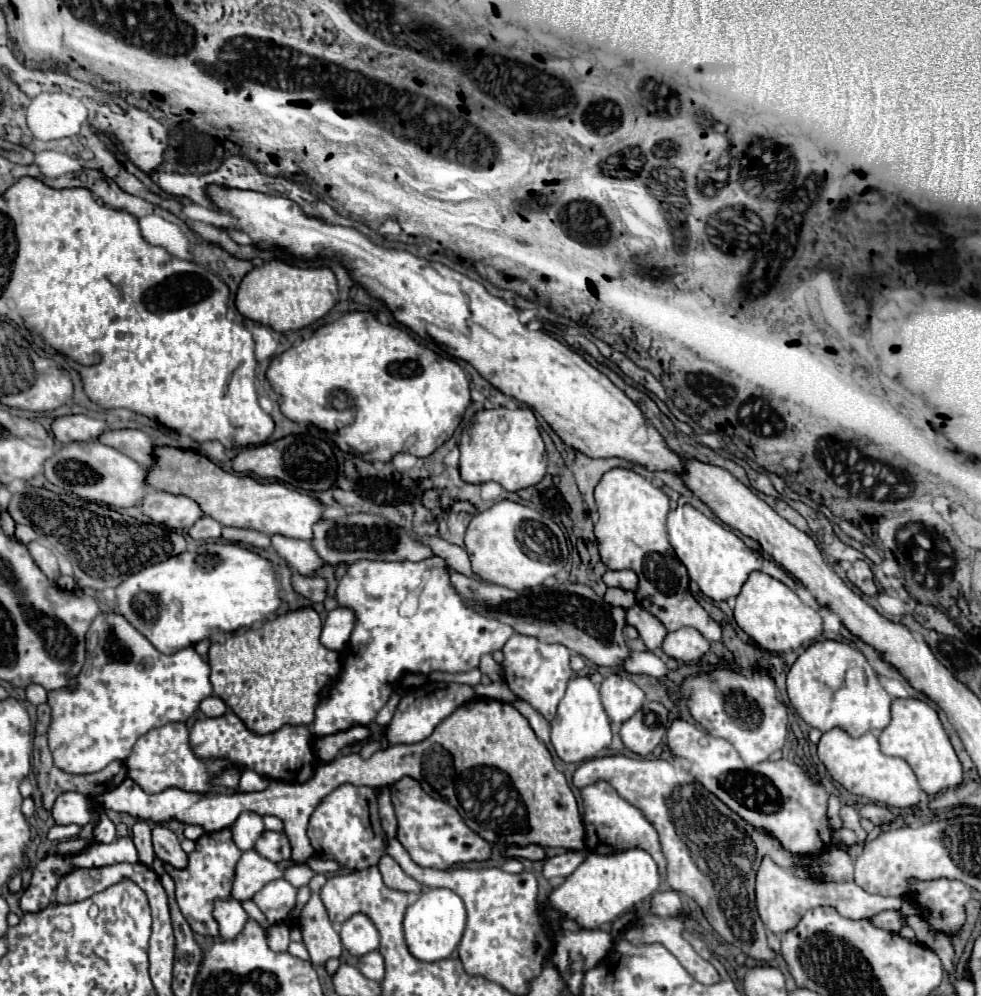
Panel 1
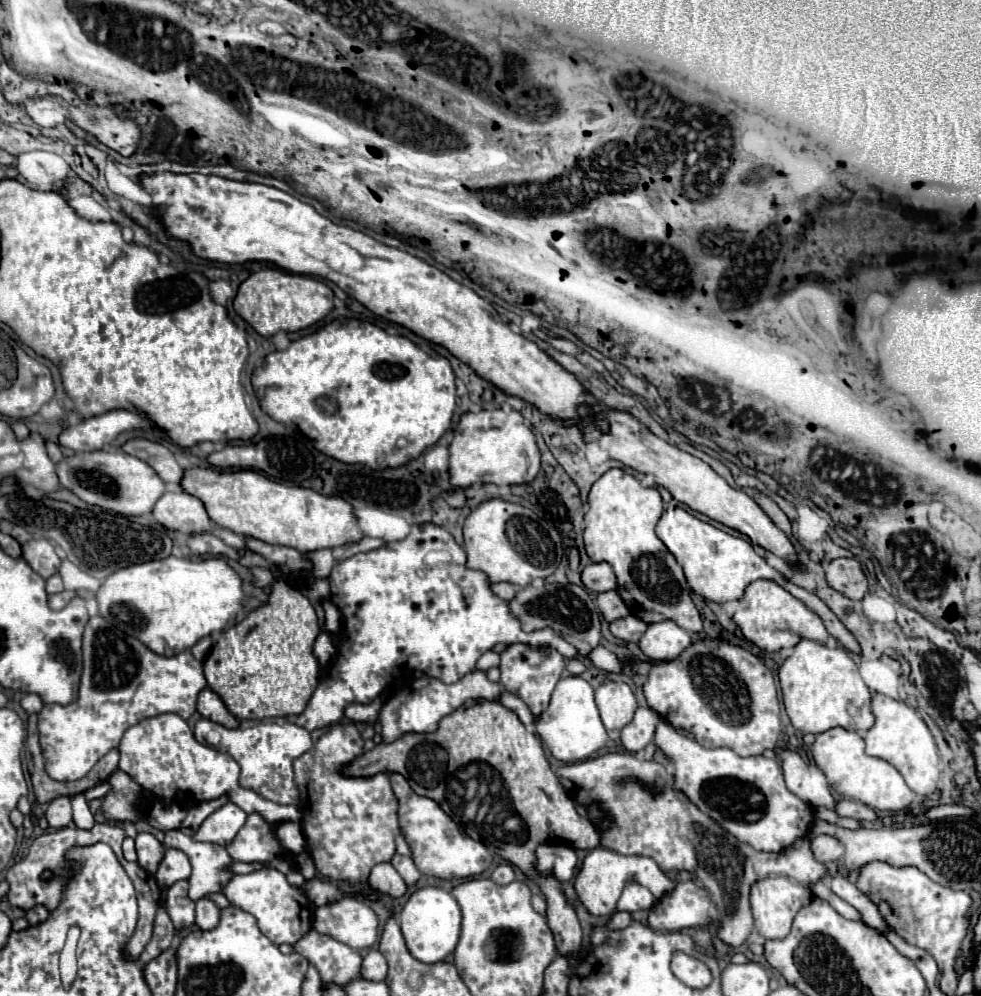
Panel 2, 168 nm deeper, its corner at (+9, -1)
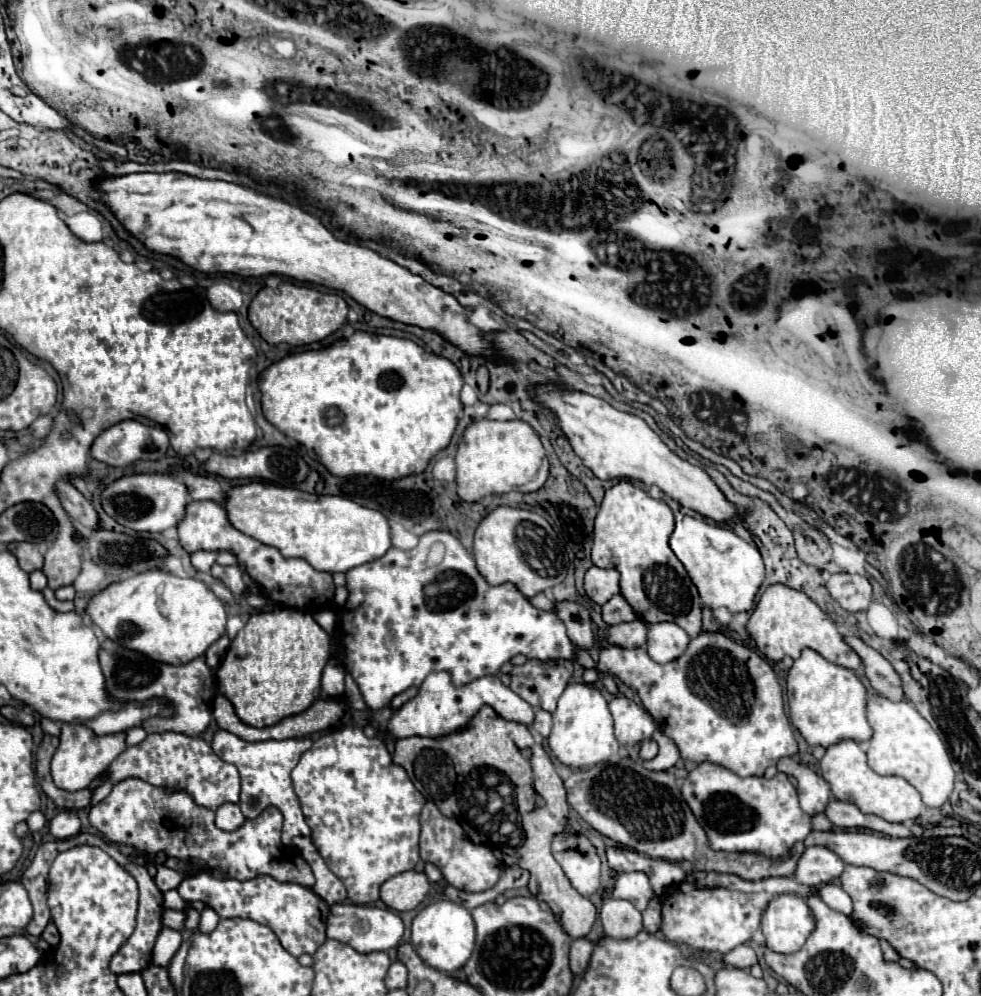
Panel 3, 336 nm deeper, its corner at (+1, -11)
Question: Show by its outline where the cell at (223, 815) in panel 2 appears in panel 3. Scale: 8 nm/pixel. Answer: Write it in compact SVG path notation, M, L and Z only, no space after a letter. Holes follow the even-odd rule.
M225 803L215 811L215 825L221 831L237 831L237 827L241 827L241 823L245 823L245 817L243 817L239 805Z

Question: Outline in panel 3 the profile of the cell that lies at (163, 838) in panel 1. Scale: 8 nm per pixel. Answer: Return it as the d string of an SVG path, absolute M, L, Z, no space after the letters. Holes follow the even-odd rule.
M199 871L197 875L187 875L179 883L177 891L185 901L205 901L221 917L243 917L271 927L285 951L289 951L293 957L299 957L301 953L313 955L317 947L327 939L325 923L329 917L329 905L311 889L297 883L281 883L267 875L259 875L247 881L215 879Z

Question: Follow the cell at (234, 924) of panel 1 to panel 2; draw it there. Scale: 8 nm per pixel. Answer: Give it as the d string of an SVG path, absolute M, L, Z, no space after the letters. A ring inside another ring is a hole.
M199 899L197 901L197 909L195 909L195 923L201 929L213 929L213 925L217 925L217 917L219 917L219 907L209 901L209 899Z

